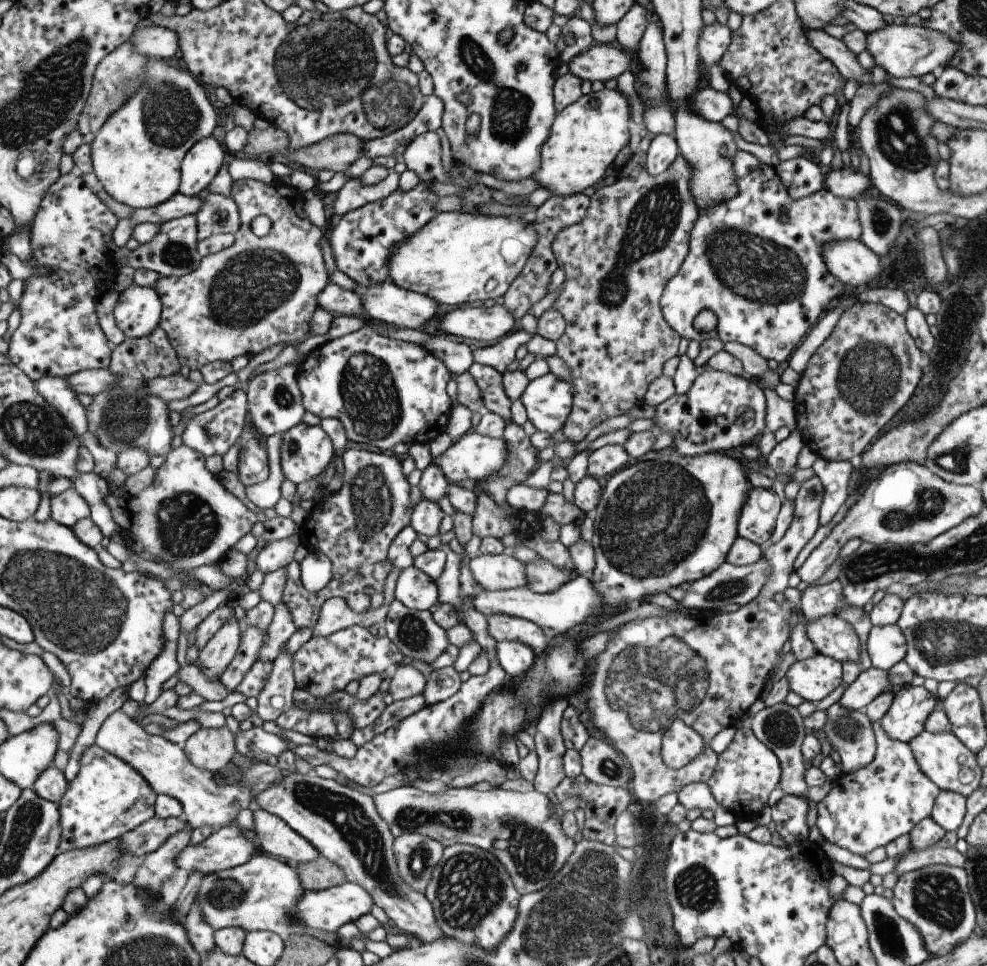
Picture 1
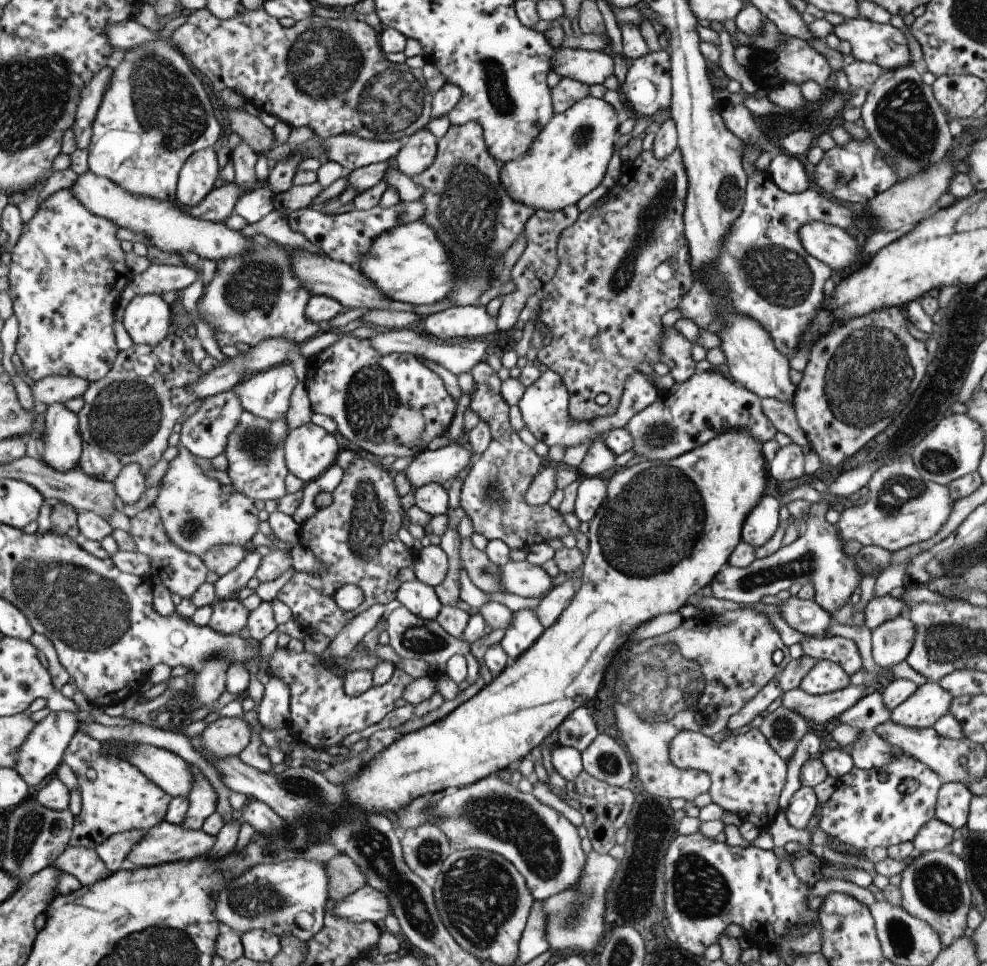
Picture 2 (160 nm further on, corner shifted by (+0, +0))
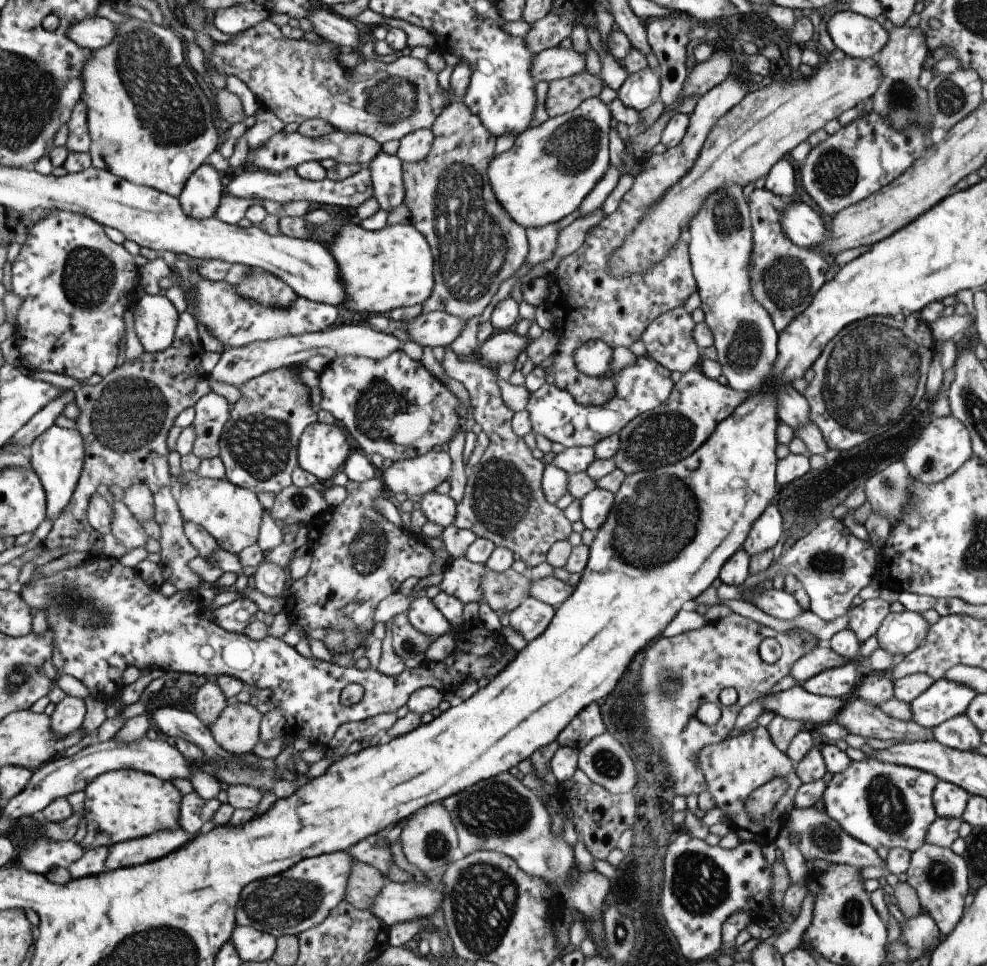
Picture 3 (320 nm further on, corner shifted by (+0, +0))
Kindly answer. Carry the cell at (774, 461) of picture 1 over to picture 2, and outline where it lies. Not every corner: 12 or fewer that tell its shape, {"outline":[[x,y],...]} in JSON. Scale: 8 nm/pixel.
{"outline":[[790,442],[768,463],[777,482],[804,475],[802,448]]}

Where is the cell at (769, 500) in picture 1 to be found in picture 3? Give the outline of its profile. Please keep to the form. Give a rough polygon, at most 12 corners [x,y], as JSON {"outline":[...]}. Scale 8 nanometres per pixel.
{"outline":[[769,503],[741,548],[753,556],[771,550],[786,522]]}

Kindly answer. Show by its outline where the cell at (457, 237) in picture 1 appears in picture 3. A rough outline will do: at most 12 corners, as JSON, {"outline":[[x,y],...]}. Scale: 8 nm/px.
{"outline":[[343,222],[324,247],[350,311],[385,316],[432,291],[411,223]]}

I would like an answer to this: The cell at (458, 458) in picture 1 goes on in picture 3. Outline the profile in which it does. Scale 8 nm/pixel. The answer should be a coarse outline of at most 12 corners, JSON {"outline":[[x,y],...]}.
{"outline":[[429,451],[381,469],[389,497],[421,497],[451,472],[446,452]]}

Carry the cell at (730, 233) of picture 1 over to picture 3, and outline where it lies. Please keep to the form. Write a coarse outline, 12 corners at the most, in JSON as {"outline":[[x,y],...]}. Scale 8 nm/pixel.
{"outline":[[797,195],[747,200],[753,298],[778,334],[831,263],[795,246],[780,212]]}

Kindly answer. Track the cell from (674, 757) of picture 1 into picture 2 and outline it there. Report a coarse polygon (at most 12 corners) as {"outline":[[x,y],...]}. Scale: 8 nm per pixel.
{"outline":[[758,728],[719,743],[679,730],[673,768],[707,774],[711,803],[769,828],[786,762]]}

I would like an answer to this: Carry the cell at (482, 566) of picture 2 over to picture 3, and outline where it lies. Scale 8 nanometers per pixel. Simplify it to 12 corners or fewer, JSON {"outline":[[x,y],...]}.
{"outline":[[486,568],[480,585],[500,617],[529,596],[527,573]]}

